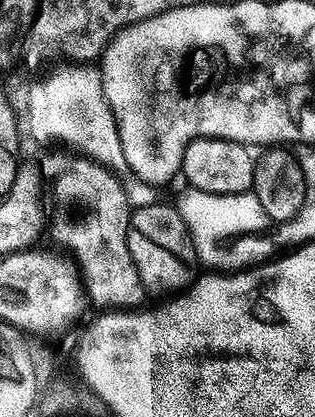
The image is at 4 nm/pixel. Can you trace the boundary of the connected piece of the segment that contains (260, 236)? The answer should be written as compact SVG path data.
M192 187L185 191L176 199L176 207L196 246L199 265L207 264L207 269L218 274L241 272L265 264L279 251L277 234L269 232L272 222L253 191L223 196Z

